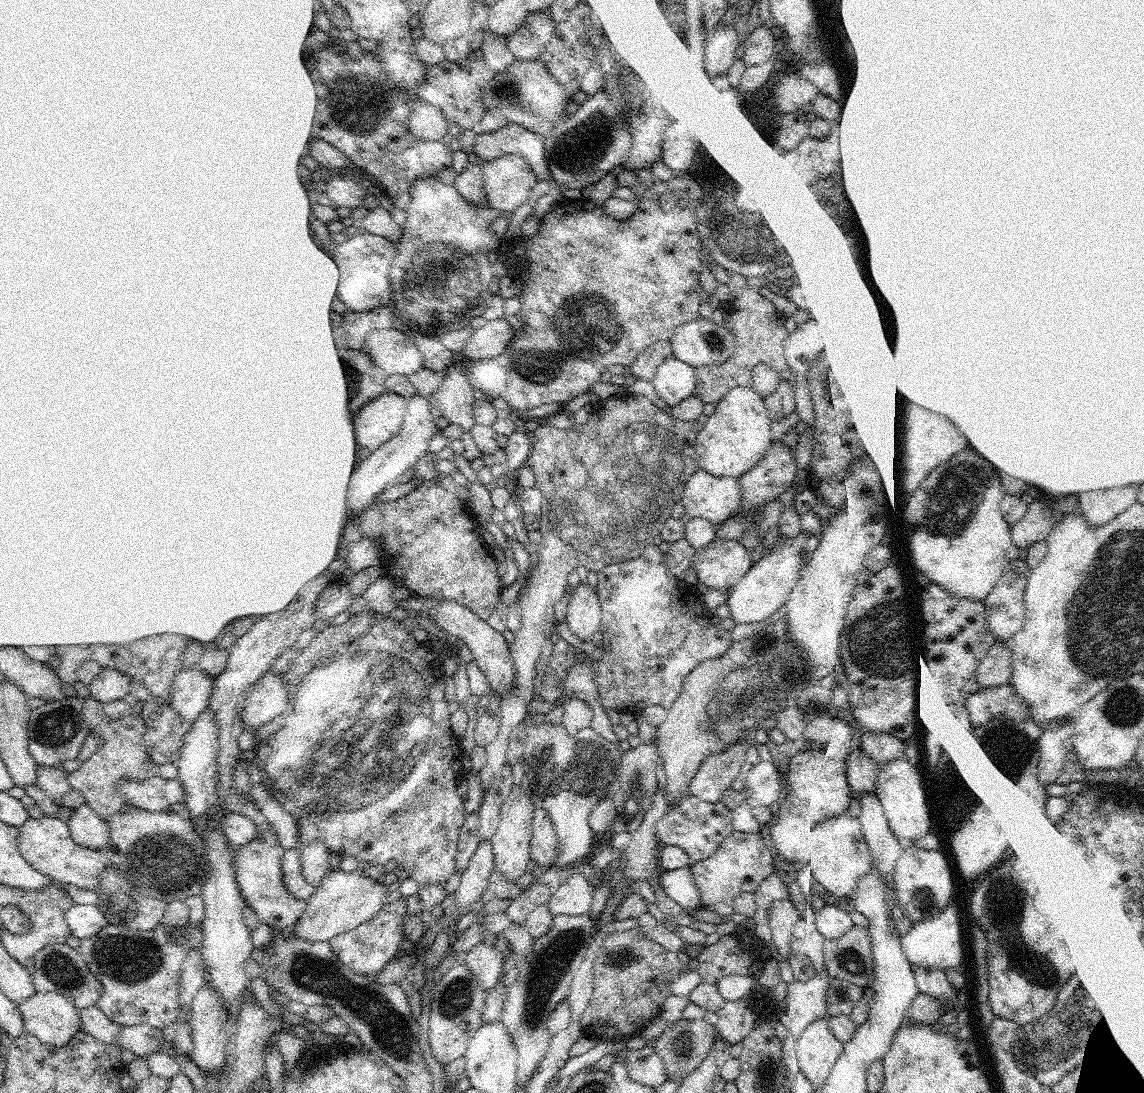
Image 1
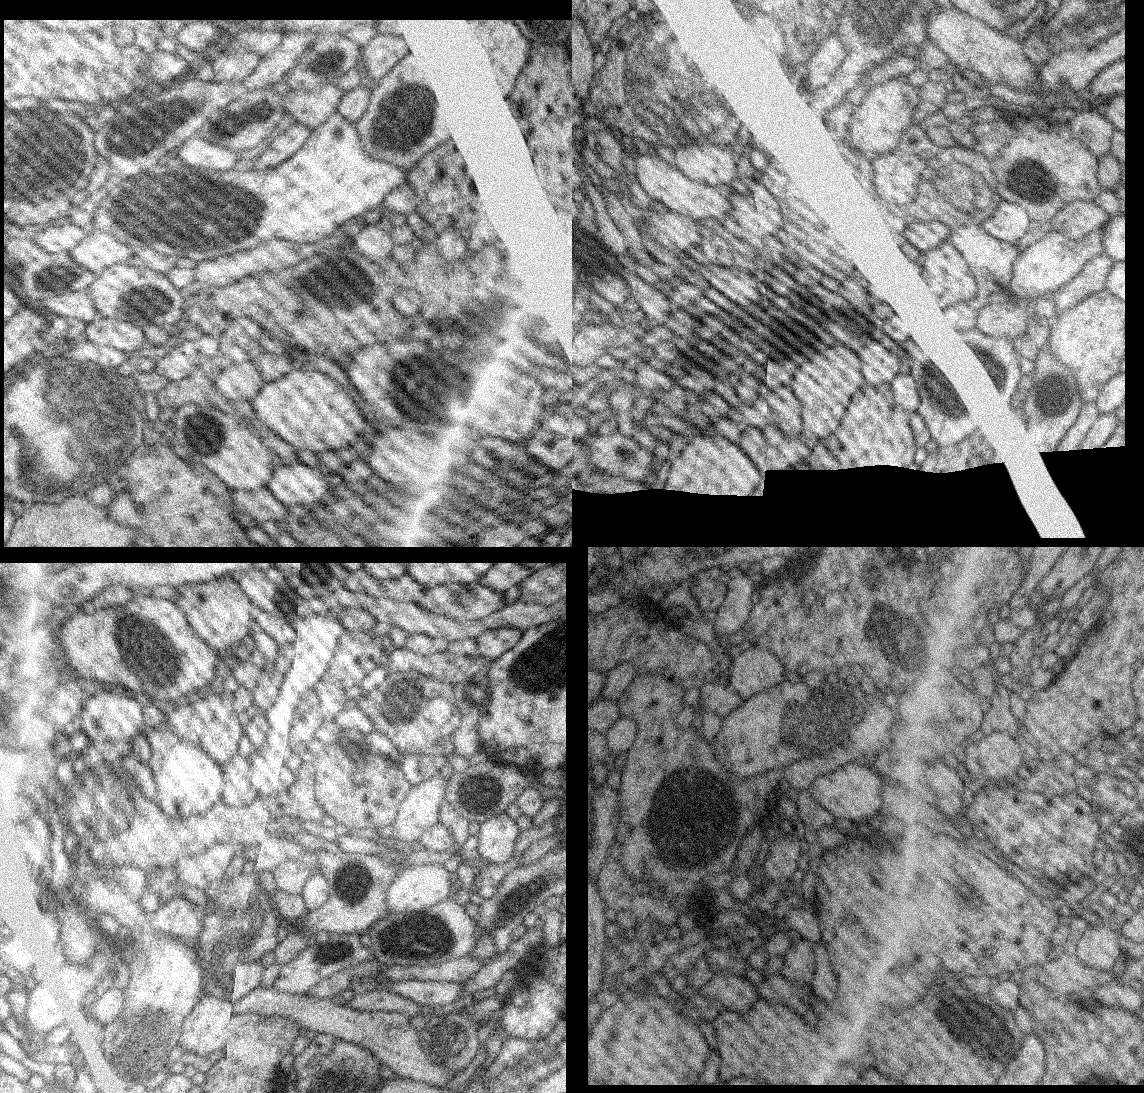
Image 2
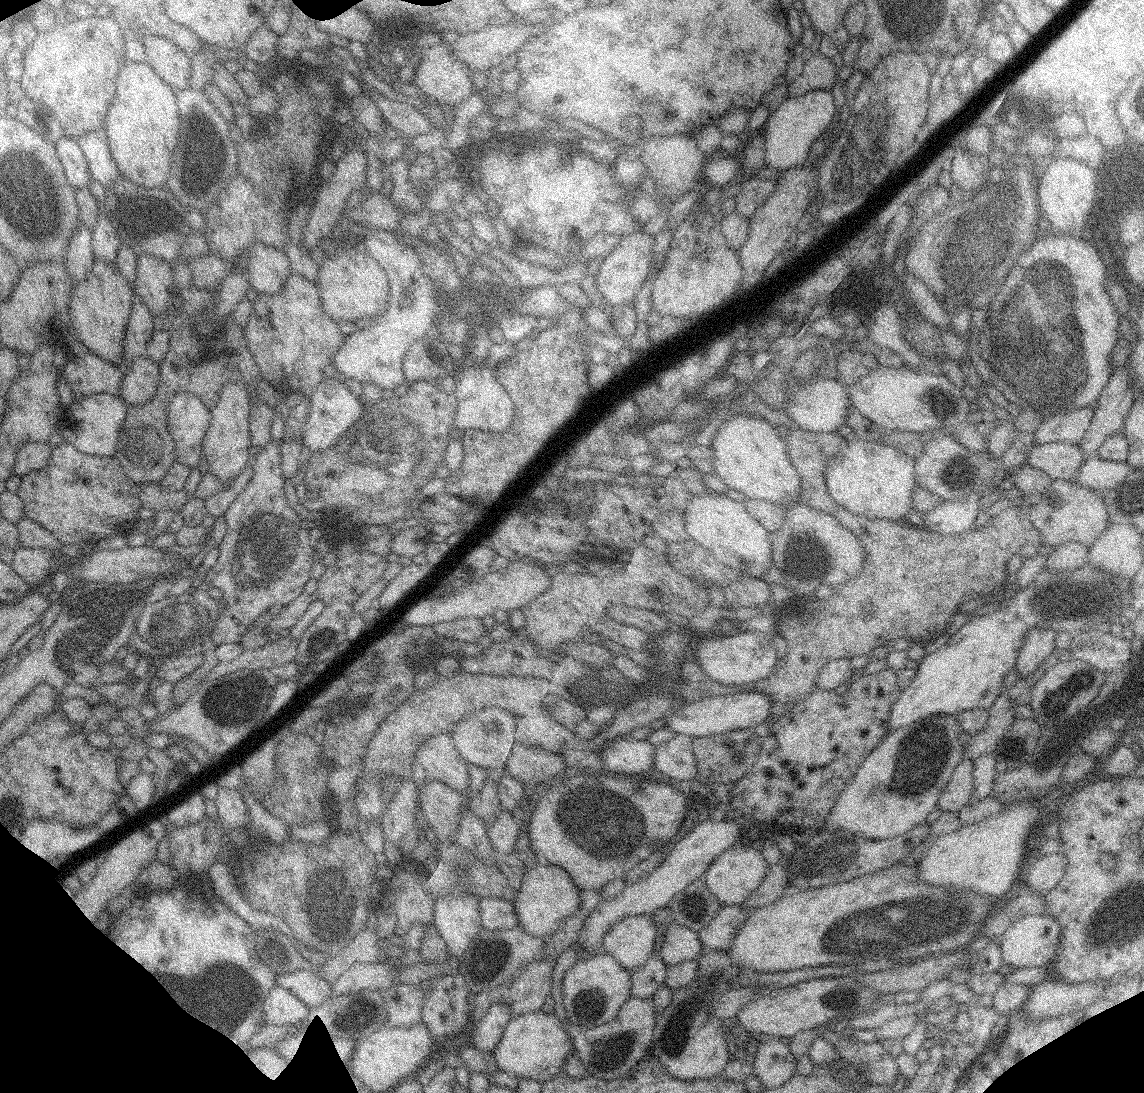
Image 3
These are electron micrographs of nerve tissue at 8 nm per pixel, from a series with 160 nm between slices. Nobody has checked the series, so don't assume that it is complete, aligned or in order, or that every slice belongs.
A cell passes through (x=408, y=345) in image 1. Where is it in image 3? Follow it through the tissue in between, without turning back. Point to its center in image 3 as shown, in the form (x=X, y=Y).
(x=674, y=166)

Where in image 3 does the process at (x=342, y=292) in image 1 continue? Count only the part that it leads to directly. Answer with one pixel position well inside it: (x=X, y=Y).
(x=789, y=130)

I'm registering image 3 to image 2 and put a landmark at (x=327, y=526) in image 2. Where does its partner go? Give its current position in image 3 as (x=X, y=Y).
(x=786, y=367)

